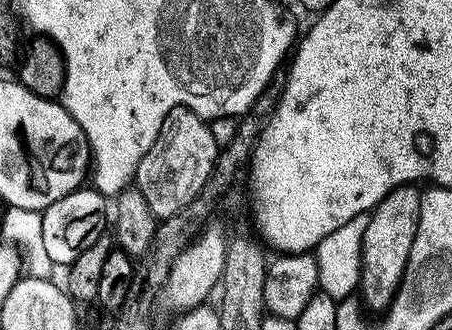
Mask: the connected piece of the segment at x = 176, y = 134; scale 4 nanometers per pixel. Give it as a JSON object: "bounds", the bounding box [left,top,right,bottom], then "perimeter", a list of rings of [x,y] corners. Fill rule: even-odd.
{"bounds":[133,108,220,219],"perimeter":[[[181,108],[169,111],[169,115],[165,115],[165,123],[161,123],[161,131],[153,147],[145,151],[145,159],[141,159],[133,182],[134,188],[139,189],[141,195],[145,195],[145,203],[149,203],[149,211],[153,211],[156,219],[177,215],[177,211],[181,211],[202,191],[211,177],[211,172],[215,170],[215,160],[220,148],[213,139],[210,124],[193,111]]]}

